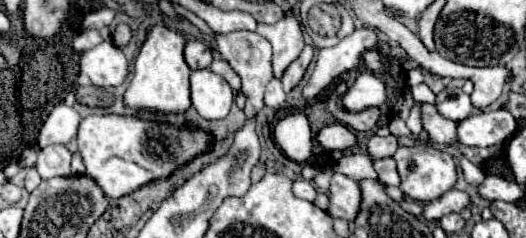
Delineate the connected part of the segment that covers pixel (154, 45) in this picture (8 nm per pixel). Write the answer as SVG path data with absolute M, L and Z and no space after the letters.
M152 26L136 58L134 78L124 92L124 104L152 114L184 114L190 108L190 68L184 62L184 38L168 28Z

